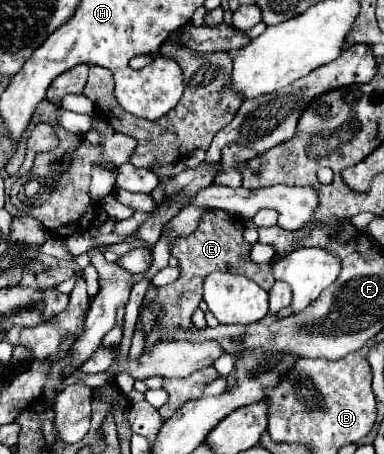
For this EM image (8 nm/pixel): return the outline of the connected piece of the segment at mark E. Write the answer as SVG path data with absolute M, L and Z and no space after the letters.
M208 210L208 214L204 214L204 218L200 218L200 226L188 238L176 238L172 242L170 250L176 252L182 274L174 284L158 288L158 298L154 300L154 304L146 306L144 312L142 312L142 330L148 330L150 326L154 326L156 324L154 320L160 320L160 326L164 326L166 330L190 328L192 326L190 316L202 300L204 280L210 272L216 272L216 270L244 274L250 280L254 280L260 288L270 290L272 284L274 284L272 262L254 264L250 260L252 246L242 238L242 230L244 230L242 218L238 218L238 216L234 218L224 210Z

